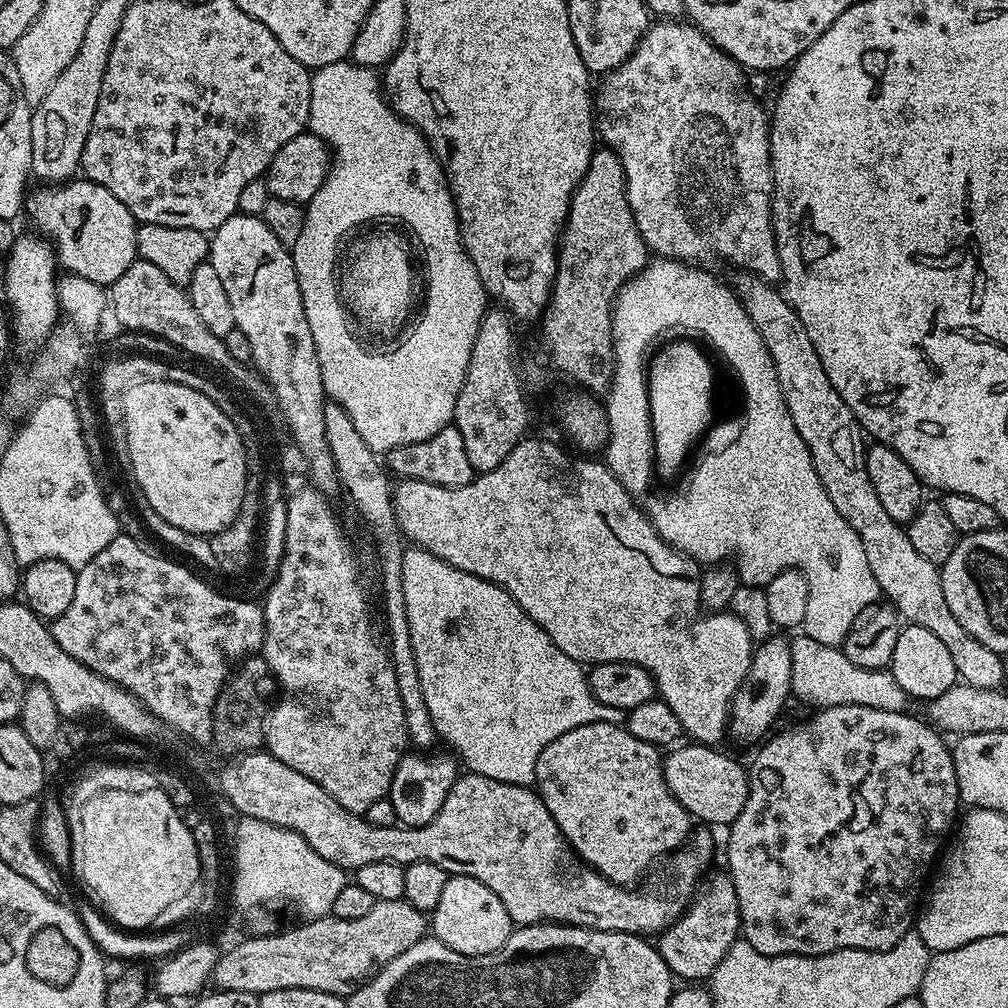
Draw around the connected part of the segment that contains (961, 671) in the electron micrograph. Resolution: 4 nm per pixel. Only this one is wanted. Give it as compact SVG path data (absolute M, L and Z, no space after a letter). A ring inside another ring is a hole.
M740 274L734 283L736 297L742 302L746 314L750 314L750 322L758 326L758 334L762 334L762 342L774 362L774 370L778 378L778 386L784 395L784 401L788 407L790 418L812 455L814 470L826 486L826 494L830 494L830 502L834 502L834 510L850 522L850 530L858 534L862 541L862 550L866 550L866 562L870 562L870 574L874 574L874 582L878 582L883 599L891 604L908 624L917 624L930 634L935 634L946 646L950 658L954 661L956 675L963 683L972 687L999 689L1004 680L1004 664L1001 653L990 650L990 646L982 646L966 631L954 618L950 606L946 606L946 594L942 594L942 578L940 568L937 565L926 562L918 550L914 550L908 537L905 525L894 522L886 509L882 507L882 501L878 499L870 478L866 474L866 436L860 423L854 418L850 406L842 402L838 390L830 386L830 378L826 378L826 370L822 370L822 358L818 358L818 350L814 350L814 342L806 334L806 326L798 318L798 314L792 309L787 296L775 283L763 280L755 274Z

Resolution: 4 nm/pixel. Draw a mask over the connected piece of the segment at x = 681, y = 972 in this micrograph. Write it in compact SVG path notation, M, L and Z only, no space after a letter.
M724 870L715 872L707 877L708 885L707 880L703 885L704 900L697 899L689 904L688 909L658 936L660 957L666 962L673 977L680 979L681 976L684 982L707 981L718 962L726 958L726 950L730 950L742 932L738 894L732 885L732 877Z

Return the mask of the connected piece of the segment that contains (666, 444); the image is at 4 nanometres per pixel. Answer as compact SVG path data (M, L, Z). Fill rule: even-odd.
M687 338L665 343L651 357L648 405L652 419L654 468L659 475L661 472L664 476L679 477L694 449L714 423L714 417L708 413L712 408L712 395L716 392L716 372L712 369L711 359L713 357L699 343Z

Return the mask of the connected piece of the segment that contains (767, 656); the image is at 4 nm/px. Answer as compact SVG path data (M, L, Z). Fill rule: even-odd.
M772 636L761 644L759 641L754 648L750 670L732 700L727 731L740 744L759 745L773 731L772 723L775 722L776 715L783 710L784 703L791 696L790 658L785 637Z

